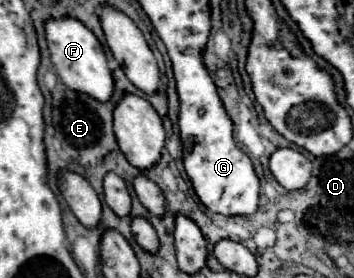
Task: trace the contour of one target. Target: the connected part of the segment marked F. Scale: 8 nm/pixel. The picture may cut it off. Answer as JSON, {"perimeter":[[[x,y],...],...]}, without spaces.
{"perimeter":[[[75,18],[49,20],[45,24],[45,36],[51,52],[51,62],[57,68],[63,84],[75,92],[89,94],[99,102],[107,102],[113,94],[113,76],[107,66],[107,56],[95,34]]]}

